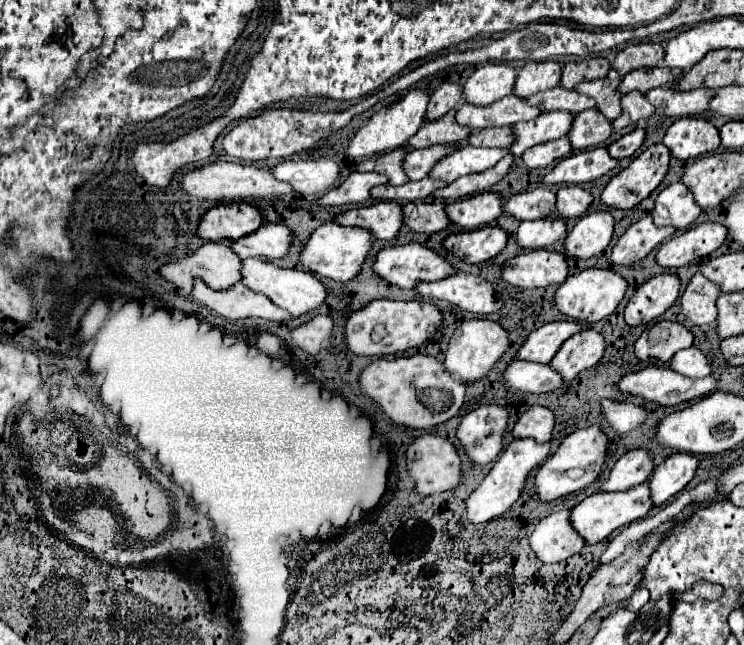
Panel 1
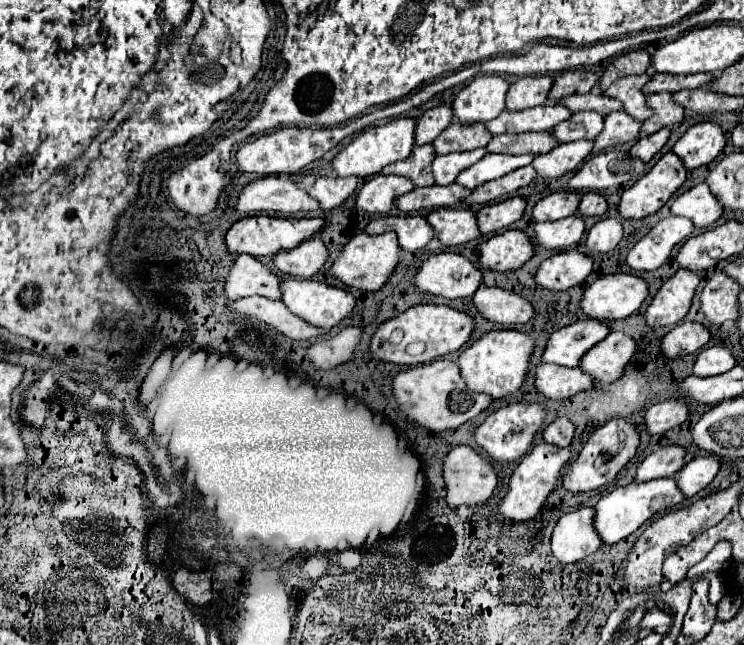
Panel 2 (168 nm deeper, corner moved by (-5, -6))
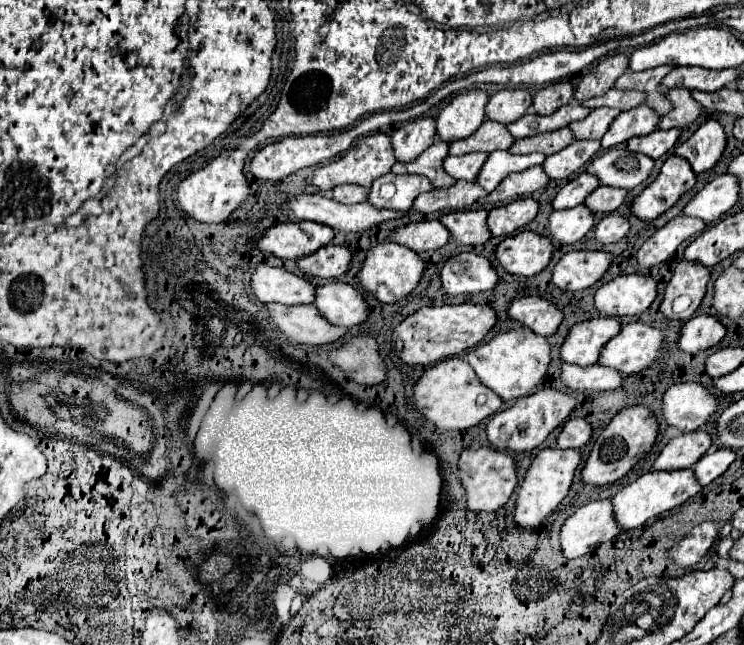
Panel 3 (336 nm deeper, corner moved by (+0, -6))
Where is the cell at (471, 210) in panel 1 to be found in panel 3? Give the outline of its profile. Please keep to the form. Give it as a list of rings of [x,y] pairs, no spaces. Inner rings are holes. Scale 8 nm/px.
[[[526,197],[510,205],[492,209],[488,213],[488,227],[494,237],[508,237],[520,227],[526,227],[536,215],[538,215],[538,203],[532,197]]]

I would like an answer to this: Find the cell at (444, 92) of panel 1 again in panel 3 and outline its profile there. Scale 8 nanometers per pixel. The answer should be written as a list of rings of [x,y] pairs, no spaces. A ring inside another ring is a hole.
[[[418,117],[396,129],[392,133],[392,151],[396,161],[408,163],[426,151],[432,143],[436,143],[434,123],[436,121],[432,117]]]

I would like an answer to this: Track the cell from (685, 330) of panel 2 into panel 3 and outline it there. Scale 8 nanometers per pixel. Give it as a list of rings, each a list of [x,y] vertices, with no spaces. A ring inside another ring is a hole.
[[[698,315],[682,325],[678,347],[686,353],[698,353],[720,343],[724,335],[726,327],[714,315]]]

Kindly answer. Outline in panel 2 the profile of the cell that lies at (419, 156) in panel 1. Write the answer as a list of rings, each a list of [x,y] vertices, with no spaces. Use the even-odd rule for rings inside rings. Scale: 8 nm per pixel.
[[[475,149],[467,153],[451,153],[451,155],[437,155],[435,161],[431,163],[431,173],[435,177],[437,185],[449,185],[455,181],[455,177],[469,165],[477,163],[487,151],[485,149]]]

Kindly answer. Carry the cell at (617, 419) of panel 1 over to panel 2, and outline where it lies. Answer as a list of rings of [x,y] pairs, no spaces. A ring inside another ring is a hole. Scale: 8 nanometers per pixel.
[[[669,399],[649,407],[643,413],[643,423],[645,423],[645,429],[651,435],[655,435],[655,433],[665,433],[673,429],[675,425],[681,425],[687,419],[687,415],[689,415],[689,409],[683,401]]]

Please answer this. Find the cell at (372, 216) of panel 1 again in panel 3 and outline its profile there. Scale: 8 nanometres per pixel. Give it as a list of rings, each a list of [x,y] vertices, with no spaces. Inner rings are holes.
[[[418,221],[396,229],[390,235],[390,241],[396,241],[416,253],[422,253],[444,247],[450,241],[450,231],[440,221]]]

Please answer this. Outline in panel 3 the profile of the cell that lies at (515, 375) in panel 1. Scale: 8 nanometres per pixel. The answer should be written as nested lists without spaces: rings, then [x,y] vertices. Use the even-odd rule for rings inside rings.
[[[562,365],[562,383],[570,391],[608,391],[608,389],[618,389],[624,381],[620,371],[614,371],[612,367],[602,367],[602,365]]]

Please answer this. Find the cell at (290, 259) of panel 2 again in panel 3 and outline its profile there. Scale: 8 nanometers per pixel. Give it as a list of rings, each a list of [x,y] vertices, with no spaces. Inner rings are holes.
[[[326,245],[318,249],[316,253],[312,253],[310,257],[298,259],[296,263],[300,271],[304,271],[306,275],[314,275],[322,279],[336,279],[350,269],[350,261],[352,261],[350,249],[340,247],[340,245]]]

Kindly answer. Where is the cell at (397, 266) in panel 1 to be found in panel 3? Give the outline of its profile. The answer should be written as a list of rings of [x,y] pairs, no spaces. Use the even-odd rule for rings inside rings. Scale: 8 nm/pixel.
[[[468,251],[446,261],[442,269],[442,285],[450,295],[480,293],[498,285],[498,273],[488,257]]]

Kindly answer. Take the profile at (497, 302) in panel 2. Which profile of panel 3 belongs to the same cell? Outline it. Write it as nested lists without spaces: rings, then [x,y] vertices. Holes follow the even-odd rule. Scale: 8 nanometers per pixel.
[[[542,297],[514,299],[508,313],[512,319],[520,321],[522,325],[530,327],[532,331],[544,337],[554,335],[560,323],[564,321],[564,313],[552,301],[542,299]]]

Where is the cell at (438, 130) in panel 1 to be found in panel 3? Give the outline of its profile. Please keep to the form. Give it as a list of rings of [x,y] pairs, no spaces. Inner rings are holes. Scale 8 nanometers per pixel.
[[[484,121],[474,135],[468,139],[462,139],[458,143],[450,143],[450,155],[466,155],[472,151],[484,151],[492,153],[496,149],[508,149],[514,145],[514,137],[502,123],[494,121]]]

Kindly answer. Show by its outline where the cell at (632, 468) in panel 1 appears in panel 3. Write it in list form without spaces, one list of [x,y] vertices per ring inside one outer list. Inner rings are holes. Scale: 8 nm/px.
[[[694,431],[684,433],[680,437],[674,437],[660,453],[660,457],[654,463],[654,469],[658,471],[676,471],[692,467],[706,451],[712,447],[712,435],[706,431]]]

